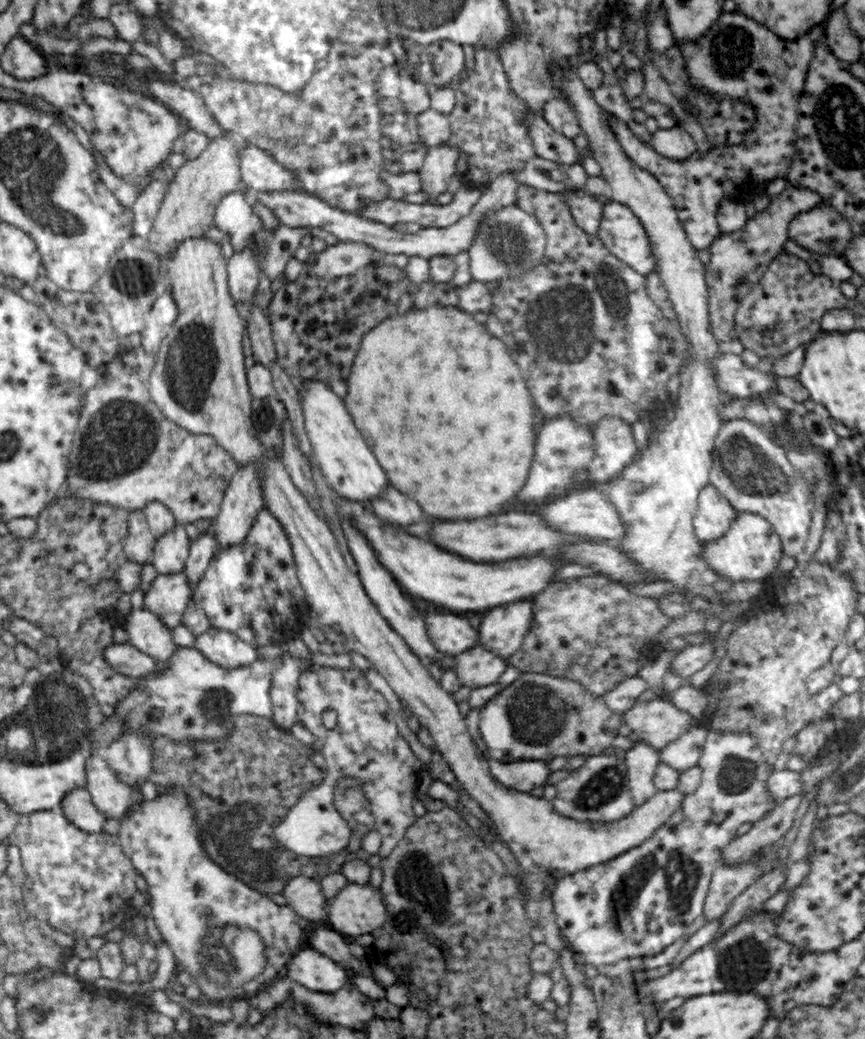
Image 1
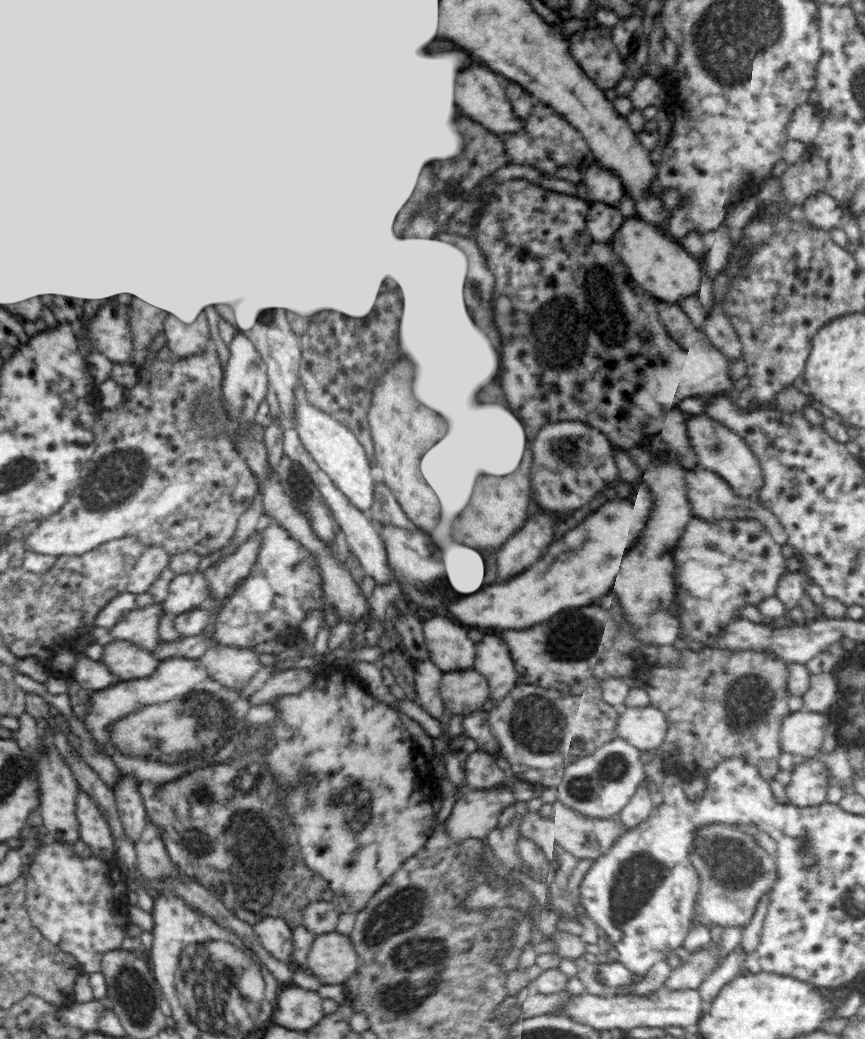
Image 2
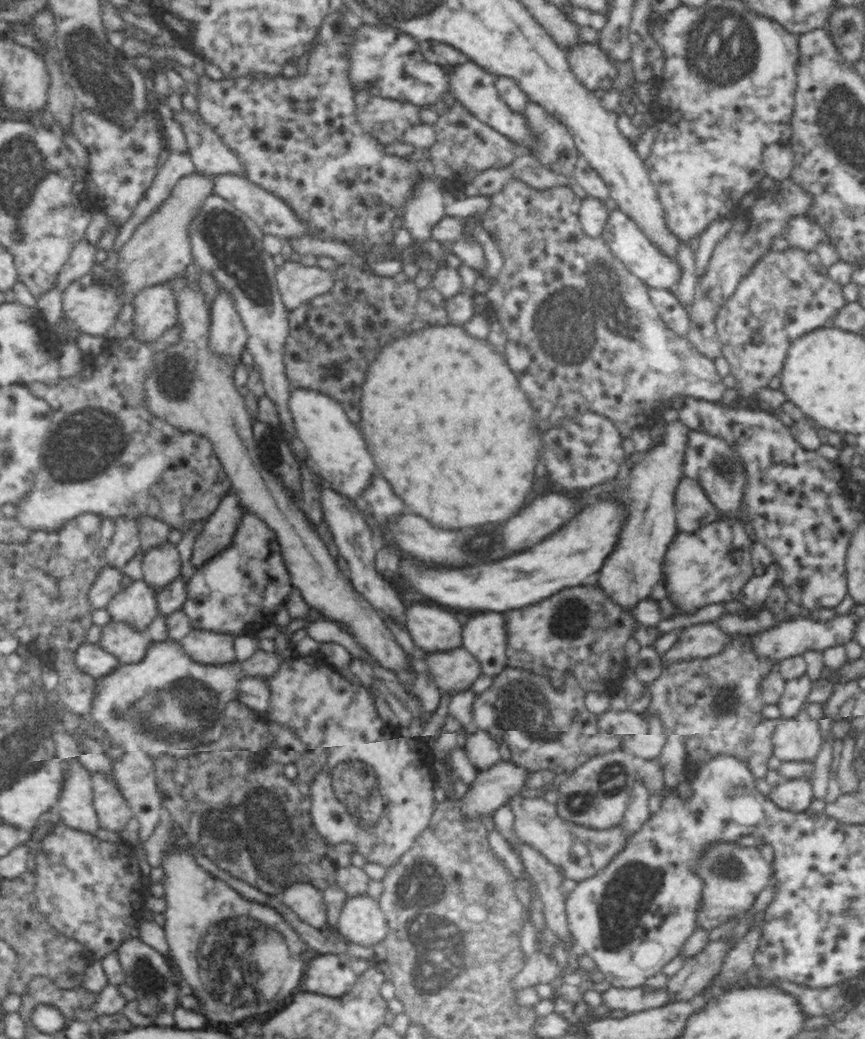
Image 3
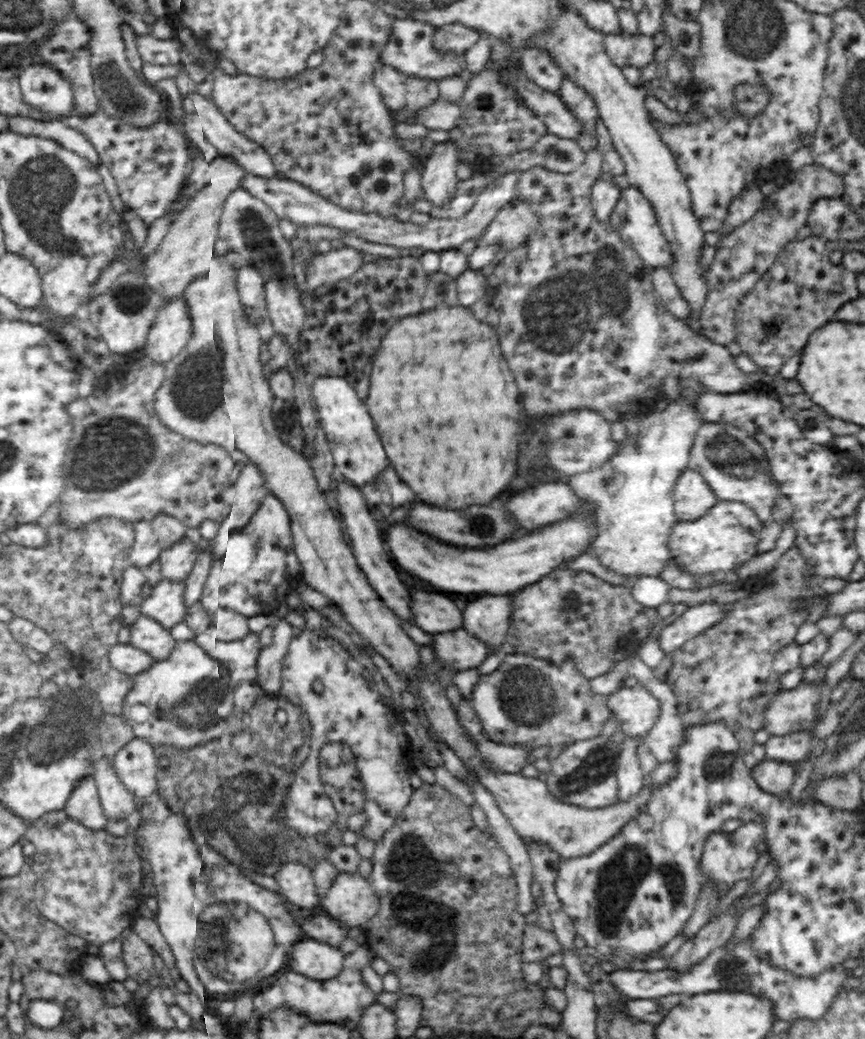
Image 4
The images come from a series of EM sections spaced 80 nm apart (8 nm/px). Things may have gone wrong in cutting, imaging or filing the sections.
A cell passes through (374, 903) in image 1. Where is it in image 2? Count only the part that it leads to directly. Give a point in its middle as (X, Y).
(331, 959)

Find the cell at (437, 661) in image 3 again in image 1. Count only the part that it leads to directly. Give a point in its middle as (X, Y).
(477, 668)

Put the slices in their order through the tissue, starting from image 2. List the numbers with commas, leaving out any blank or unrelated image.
2, 3, 4, 1

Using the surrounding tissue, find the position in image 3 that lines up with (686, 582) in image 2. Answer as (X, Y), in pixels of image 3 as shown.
(667, 588)

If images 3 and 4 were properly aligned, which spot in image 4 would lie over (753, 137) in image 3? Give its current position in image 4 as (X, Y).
(778, 120)

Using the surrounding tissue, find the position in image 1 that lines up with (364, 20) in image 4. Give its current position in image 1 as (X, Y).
(365, 31)

